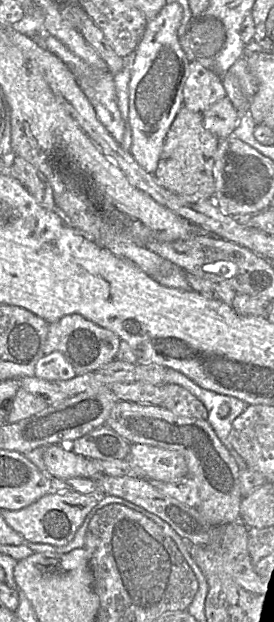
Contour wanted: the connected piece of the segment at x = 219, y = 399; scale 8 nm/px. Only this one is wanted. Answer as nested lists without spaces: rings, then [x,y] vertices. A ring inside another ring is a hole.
[[[164,367],[165,383],[181,385],[197,397],[208,411],[207,421],[214,429],[220,441],[235,460],[239,470],[248,469],[244,459],[233,449],[229,442],[232,422],[245,411],[249,404],[235,397],[203,389],[181,372]]]

